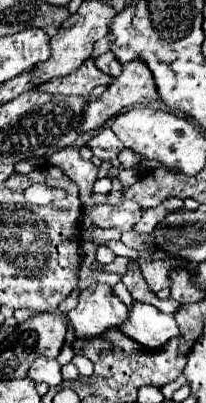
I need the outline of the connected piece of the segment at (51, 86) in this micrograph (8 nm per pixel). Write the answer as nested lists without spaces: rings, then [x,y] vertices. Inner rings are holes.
[[[89,58],[75,72],[63,76],[63,78],[47,80],[41,86],[37,86],[37,90],[47,92],[47,94],[81,94],[81,96],[89,96],[95,86],[109,86],[111,80],[113,78],[109,74],[101,72],[95,66],[95,60]]]

